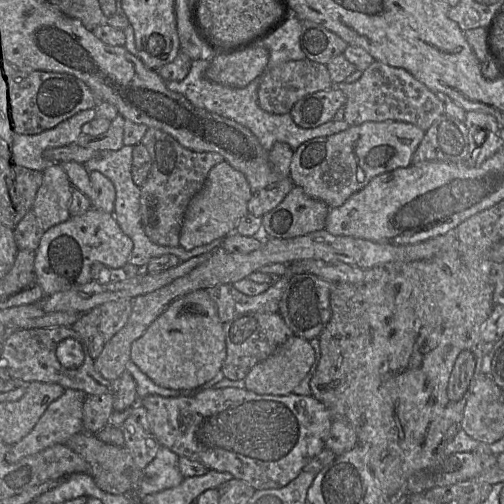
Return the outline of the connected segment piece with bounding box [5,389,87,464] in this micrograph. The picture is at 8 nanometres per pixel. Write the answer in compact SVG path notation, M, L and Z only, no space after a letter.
M65 389L64 393L53 401L41 415L32 430L17 443L11 445L5 455L8 463L16 463L26 456L36 454L55 444L65 444L74 434L82 432L82 407L86 394L75 389Z

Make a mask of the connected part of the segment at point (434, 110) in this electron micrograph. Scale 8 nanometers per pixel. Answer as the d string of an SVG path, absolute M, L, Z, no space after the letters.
M376 60L363 71L362 76L357 81L334 86L337 86L346 96L343 120L349 126L358 126L364 122L390 120L410 123L426 131L439 117L445 114L443 104L438 96L409 72Z

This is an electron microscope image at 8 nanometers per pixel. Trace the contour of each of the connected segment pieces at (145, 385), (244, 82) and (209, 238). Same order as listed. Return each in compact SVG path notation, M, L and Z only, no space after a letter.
M129 360L126 364L126 371L128 371L133 376L136 382L138 403L140 399L153 394L160 395L163 397L193 396L205 389L212 387L214 384L224 378L224 374L220 370L211 380L207 381L201 386L191 389L175 390L163 388L156 385L131 360Z
M261 44L229 54L210 57L205 77L231 88L243 88L259 77L267 67L269 52Z
M225 160L209 172L202 189L191 199L186 209L180 232L179 246L185 250L209 244L234 232L241 218L248 214L251 198L246 177Z

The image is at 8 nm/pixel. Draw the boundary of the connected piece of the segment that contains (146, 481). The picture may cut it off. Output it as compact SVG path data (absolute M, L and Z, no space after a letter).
M160 445L155 458L142 470L138 495L154 494L178 486L184 476L178 467L179 456Z

